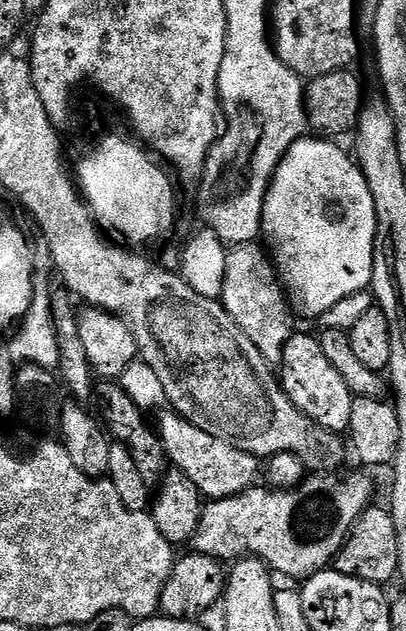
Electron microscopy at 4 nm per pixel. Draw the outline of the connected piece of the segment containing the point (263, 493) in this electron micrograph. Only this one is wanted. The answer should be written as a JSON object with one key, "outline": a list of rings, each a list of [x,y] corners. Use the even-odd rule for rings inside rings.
{"outline":[[[309,473],[293,491],[277,490],[261,484],[253,485],[228,498],[209,501],[198,524],[198,532],[191,540],[191,549],[195,553],[221,560],[239,560],[249,556],[258,558],[277,575],[285,574],[288,578],[300,578],[299,580],[306,580],[320,570],[329,569],[340,555],[345,542],[352,537],[360,519],[373,505],[372,482],[364,474],[316,473],[320,474]]]}

